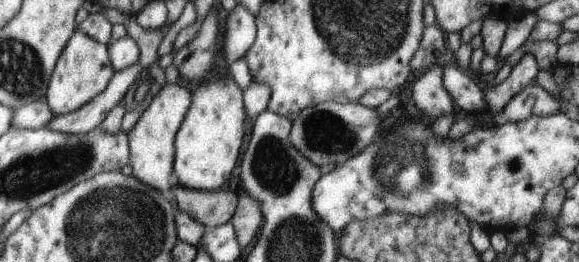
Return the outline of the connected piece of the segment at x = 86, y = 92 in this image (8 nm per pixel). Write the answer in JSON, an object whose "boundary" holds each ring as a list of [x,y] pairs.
{"boundary":[[[76,29],[72,33],[72,39],[68,41],[58,63],[56,63],[54,73],[50,79],[45,100],[53,116],[60,116],[75,112],[88,101],[96,99],[100,93],[104,93],[115,76],[116,71],[113,69],[109,57],[108,45],[102,45]]]}

